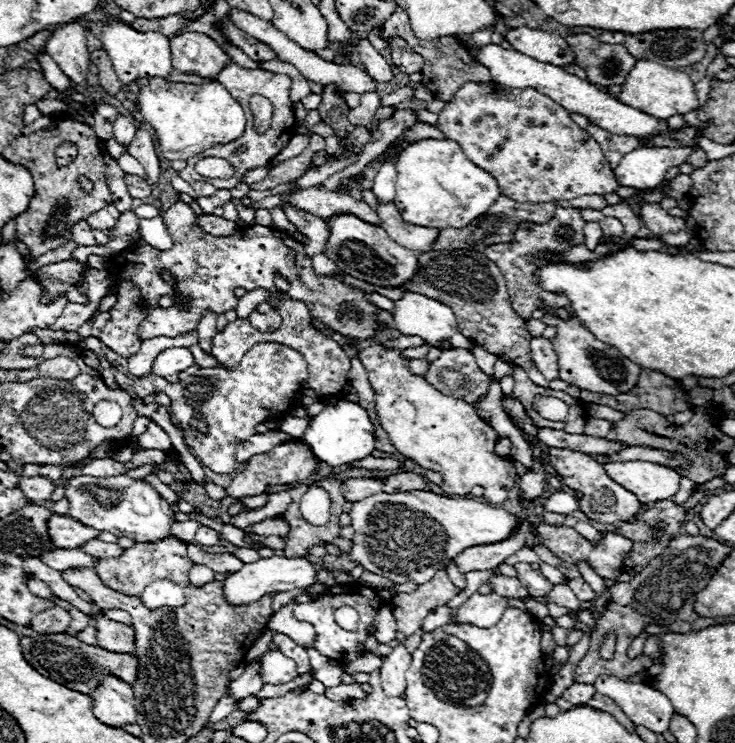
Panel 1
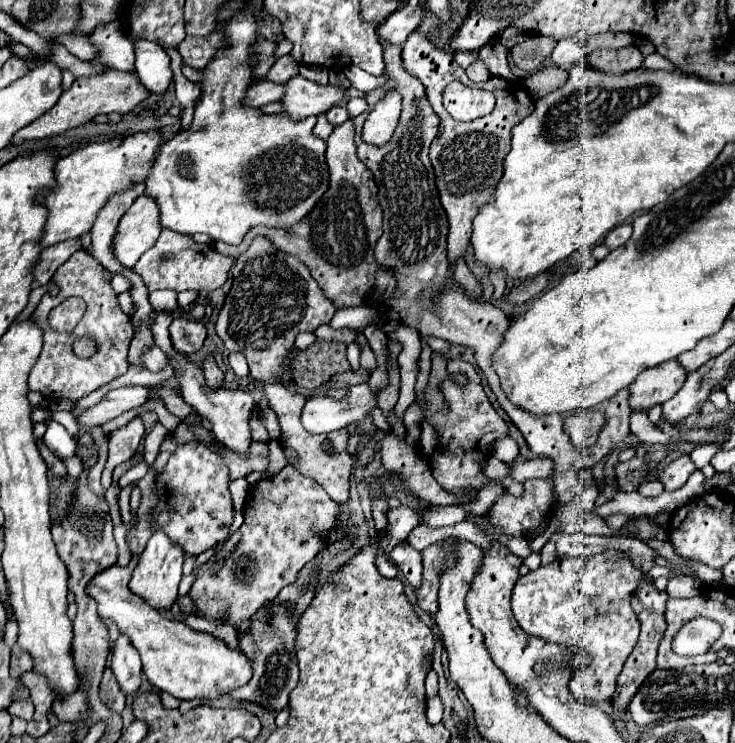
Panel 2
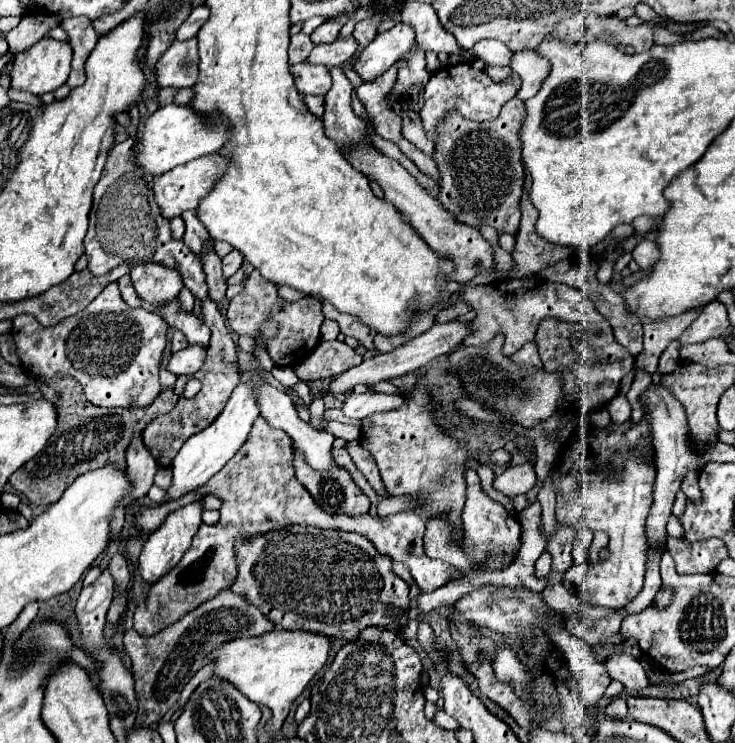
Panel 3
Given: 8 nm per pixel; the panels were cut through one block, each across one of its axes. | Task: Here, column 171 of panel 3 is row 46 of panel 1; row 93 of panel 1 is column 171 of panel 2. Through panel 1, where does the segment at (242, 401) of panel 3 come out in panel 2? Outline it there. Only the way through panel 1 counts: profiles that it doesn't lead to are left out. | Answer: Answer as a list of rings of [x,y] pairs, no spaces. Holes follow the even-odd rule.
[[[154,530],[152,538],[146,544],[146,550],[140,554],[138,564],[134,568],[132,580],[130,580],[130,590],[146,600],[152,608],[172,608],[176,596],[178,596],[178,584],[182,578],[182,564],[184,564],[186,554],[178,544],[172,544],[172,540],[166,536],[162,530]]]

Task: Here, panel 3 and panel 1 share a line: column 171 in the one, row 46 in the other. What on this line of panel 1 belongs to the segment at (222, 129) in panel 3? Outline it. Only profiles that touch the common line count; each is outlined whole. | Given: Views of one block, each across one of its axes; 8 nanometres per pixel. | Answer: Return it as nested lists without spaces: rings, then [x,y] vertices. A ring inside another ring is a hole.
[[[106,18],[102,22],[102,44],[106,54],[112,60],[112,66],[124,86],[130,86],[138,80],[146,80],[150,76],[168,78],[174,70],[172,54],[170,54],[170,38],[158,32],[138,32],[120,20]]]

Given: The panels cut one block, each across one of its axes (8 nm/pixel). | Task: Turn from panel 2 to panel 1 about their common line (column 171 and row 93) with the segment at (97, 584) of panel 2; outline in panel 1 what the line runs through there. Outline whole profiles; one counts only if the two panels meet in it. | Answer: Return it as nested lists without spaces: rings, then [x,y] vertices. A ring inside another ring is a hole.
[[[638,60],[636,68],[632,68],[632,72],[628,72],[628,76],[622,84],[622,92],[618,94],[618,100],[632,108],[638,108],[646,114],[658,116],[658,118],[670,118],[676,114],[684,116],[686,112],[690,112],[692,108],[698,106],[698,98],[694,94],[694,84],[686,72],[670,70],[670,68],[664,68],[650,60]]]

